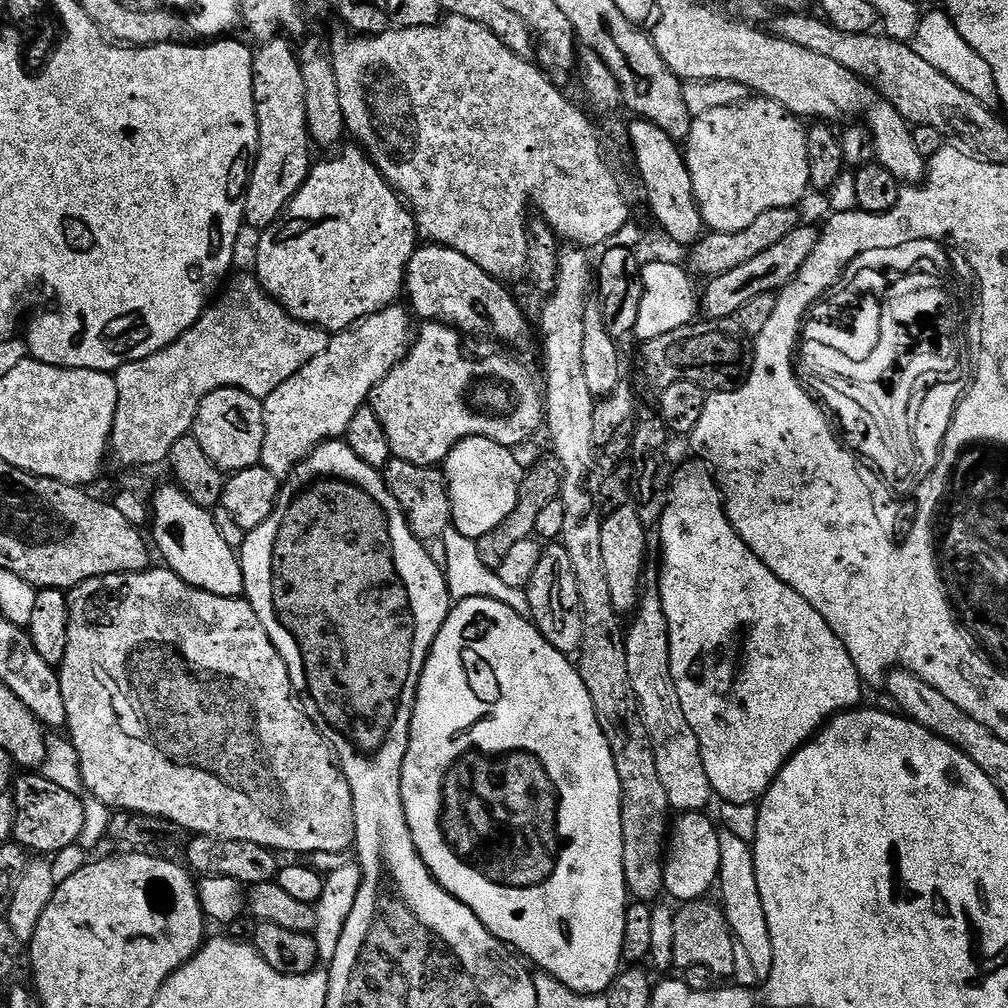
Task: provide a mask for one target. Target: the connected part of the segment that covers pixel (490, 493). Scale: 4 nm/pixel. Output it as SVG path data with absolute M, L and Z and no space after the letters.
M471 436L457 442L454 450L450 450L447 460L442 465L442 471L448 482L448 493L452 503L452 527L457 528L463 536L478 541L482 538L482 534L490 533L490 530L494 530L494 526L502 526L502 522L510 518L518 502L522 479L522 470L517 462L514 462L511 448L498 446L498 442L490 442L490 438Z

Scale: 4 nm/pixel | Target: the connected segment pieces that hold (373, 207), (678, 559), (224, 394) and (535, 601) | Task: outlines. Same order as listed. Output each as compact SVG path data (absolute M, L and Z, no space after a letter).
M359 146L348 147L341 147L339 151L332 154L337 154L337 156L332 156L329 160L322 161L321 164L320 161L313 163L308 179L292 195L292 201L285 206L280 217L269 228L263 229L259 233L260 245L256 248L256 269L254 269L254 275L264 287L264 291L279 302L291 316L307 324L315 324L317 328L322 328L329 334L344 332L347 328L351 328L352 325L357 324L362 318L366 318L375 312L380 312L384 308L393 307L399 301L396 299L399 296L401 299L402 293L405 291L404 275L408 273L408 263L412 255L416 253L418 247L416 217L413 216L411 208L388 185L386 178L376 169L374 162L365 154L363 148Z
M692 458L689 464L684 464L680 469L673 471L670 476L668 490L668 505L662 514L658 531L660 531L660 568L658 567L658 591L662 610L666 610L666 622L668 623L668 637L670 638L670 670L674 674L674 686L678 686L678 702L682 702L682 711L686 714L686 722L698 734L698 746L702 754L702 762L706 766L706 778L710 778L710 786L717 797L720 796L728 804L752 804L764 799L768 788L776 781L776 775L784 769L784 763L799 748L803 748L813 736L819 733L822 725L831 720L833 716L849 711L861 703L860 688L862 681L860 672L854 666L854 658L846 650L846 646L830 630L826 618L802 598L770 566L762 562L742 542L742 538L734 530L734 526L728 520L728 511L724 509L725 499L720 494L720 488L716 484L716 477L712 475L711 468L699 459Z
M223 388L214 390L214 394L206 394L206 398L202 398L196 411L191 435L195 436L198 446L206 450L206 458L210 458L210 462L214 462L214 466L218 466L225 474L257 467L262 458L262 442L264 441L264 405L261 397L251 396L237 388Z
M549 543L541 551L538 570L534 570L534 578L530 578L526 591L530 602L530 619L536 625L536 629L544 635L546 642L550 642L550 646L562 653L579 653L584 623L580 613L574 566L570 562L570 554L566 554L563 543Z

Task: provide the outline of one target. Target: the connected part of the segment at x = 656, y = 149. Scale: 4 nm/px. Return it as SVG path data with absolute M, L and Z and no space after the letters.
M636 118L631 122L633 124L628 128L628 140L632 143L632 156L636 159L636 168L651 214L660 223L661 230L666 234L664 236L673 245L685 244L685 246L691 246L695 244L701 236L705 235L706 225L700 216L698 202L694 198L694 182L690 182L688 161L681 145L677 141L672 140L670 134L666 134L666 130L654 126L648 120Z

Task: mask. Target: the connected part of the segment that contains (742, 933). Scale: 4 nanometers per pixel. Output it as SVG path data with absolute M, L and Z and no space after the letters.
M720 832L721 842L721 866L718 879L718 890L720 888L719 903L724 909L732 936L736 940L734 950L734 977L741 985L755 985L757 981L763 982L768 979L770 970L774 966L774 946L770 942L770 926L766 926L766 910L762 910L762 894L758 894L758 878L754 870L754 854L752 844L744 841L736 832Z

